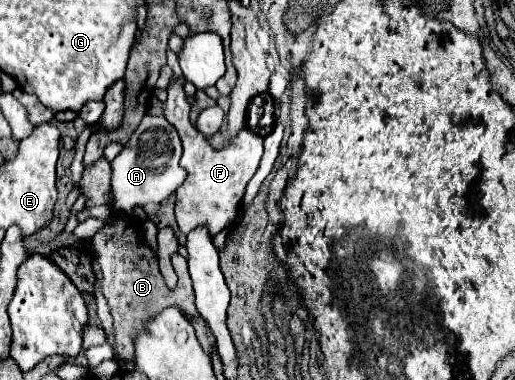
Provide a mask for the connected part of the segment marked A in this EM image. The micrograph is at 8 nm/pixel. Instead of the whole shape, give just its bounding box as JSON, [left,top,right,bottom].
[111,114,185,214]

